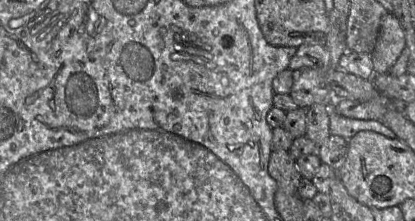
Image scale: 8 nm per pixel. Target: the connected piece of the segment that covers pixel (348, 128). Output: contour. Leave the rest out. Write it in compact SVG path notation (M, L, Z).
M332 107L329 115L331 135L341 136L347 140L361 131L373 131L389 138L397 138L396 134L383 123L375 120L359 120L341 116Z

